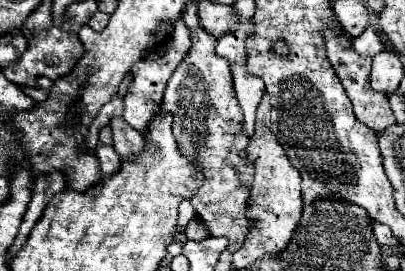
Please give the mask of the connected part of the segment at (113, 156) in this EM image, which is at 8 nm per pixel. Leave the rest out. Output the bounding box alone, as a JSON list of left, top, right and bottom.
[95,145,121,175]

